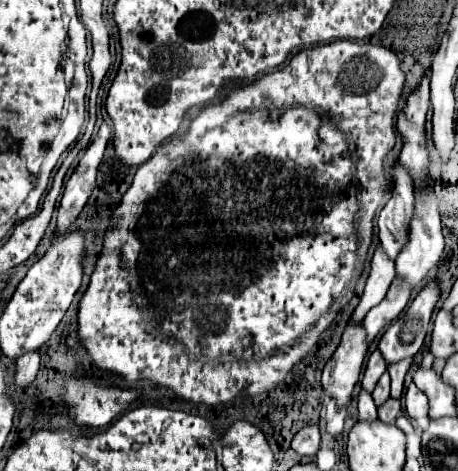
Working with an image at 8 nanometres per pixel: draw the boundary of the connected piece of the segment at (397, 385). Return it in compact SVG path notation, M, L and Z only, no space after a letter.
M407 357L407 359L401 359L399 363L391 363L387 369L391 375L391 397L393 399L399 399L403 393L403 381L411 367L411 361L413 361L413 357Z

